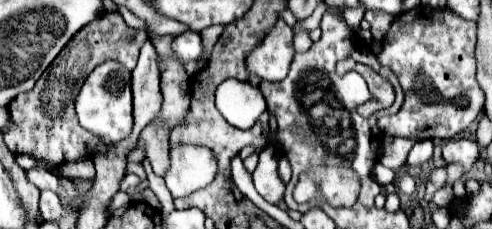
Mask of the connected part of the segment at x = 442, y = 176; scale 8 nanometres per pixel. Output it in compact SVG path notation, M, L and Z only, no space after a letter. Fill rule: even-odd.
M434 168L432 174L430 174L430 180L428 180L428 184L426 184L426 200L428 200L436 190L444 188L446 180L448 180L446 168Z

